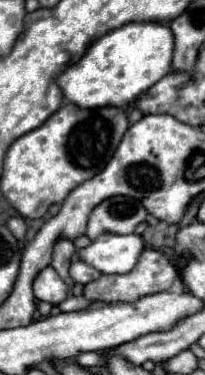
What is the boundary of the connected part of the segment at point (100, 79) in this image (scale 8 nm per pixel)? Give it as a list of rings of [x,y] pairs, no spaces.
[[[131,22],[91,44],[77,64],[71,64],[57,76],[57,86],[61,88],[63,98],[79,108],[123,108],[133,104],[155,82],[171,72],[171,58],[173,32],[167,26],[157,22]]]

